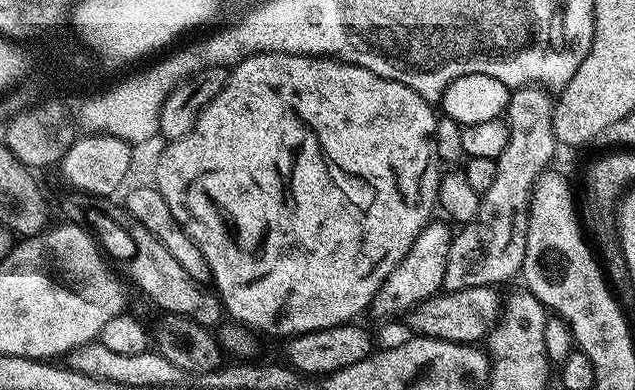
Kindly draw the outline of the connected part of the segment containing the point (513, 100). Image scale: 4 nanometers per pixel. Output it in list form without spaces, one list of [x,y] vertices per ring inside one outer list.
[[[518,87],[513,90],[510,94],[510,102],[506,108],[504,114],[504,120],[506,126],[510,128],[508,131],[508,147],[504,147],[504,151],[496,159],[496,179],[492,183],[492,187],[488,187],[486,193],[481,194],[478,203],[478,214],[474,216],[470,221],[465,222],[461,226],[462,229],[453,234],[450,238],[450,250],[448,251],[448,267],[444,267],[444,283],[442,289],[446,291],[464,291],[465,289],[471,289],[472,287],[484,287],[489,285],[491,287],[499,287],[505,281],[510,281],[513,277],[517,278],[522,272],[522,264],[524,263],[525,255],[525,239],[528,235],[528,213],[530,210],[530,192],[534,189],[534,181],[542,173],[547,172],[550,160],[554,157],[554,149],[556,150],[556,142],[554,140],[554,128],[552,127],[552,115],[554,114],[554,101],[552,100],[551,94],[546,91],[539,91],[534,87]]]

